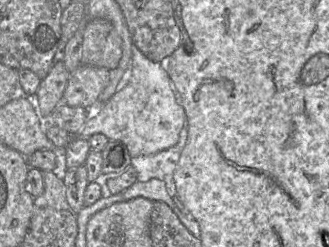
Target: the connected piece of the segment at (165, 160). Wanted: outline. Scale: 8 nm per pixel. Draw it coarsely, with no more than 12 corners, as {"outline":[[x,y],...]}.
{"outline":[[187,119],[178,143],[153,155],[131,158],[137,180],[165,182],[174,204],[190,211],[176,196],[174,175],[188,138]]}

